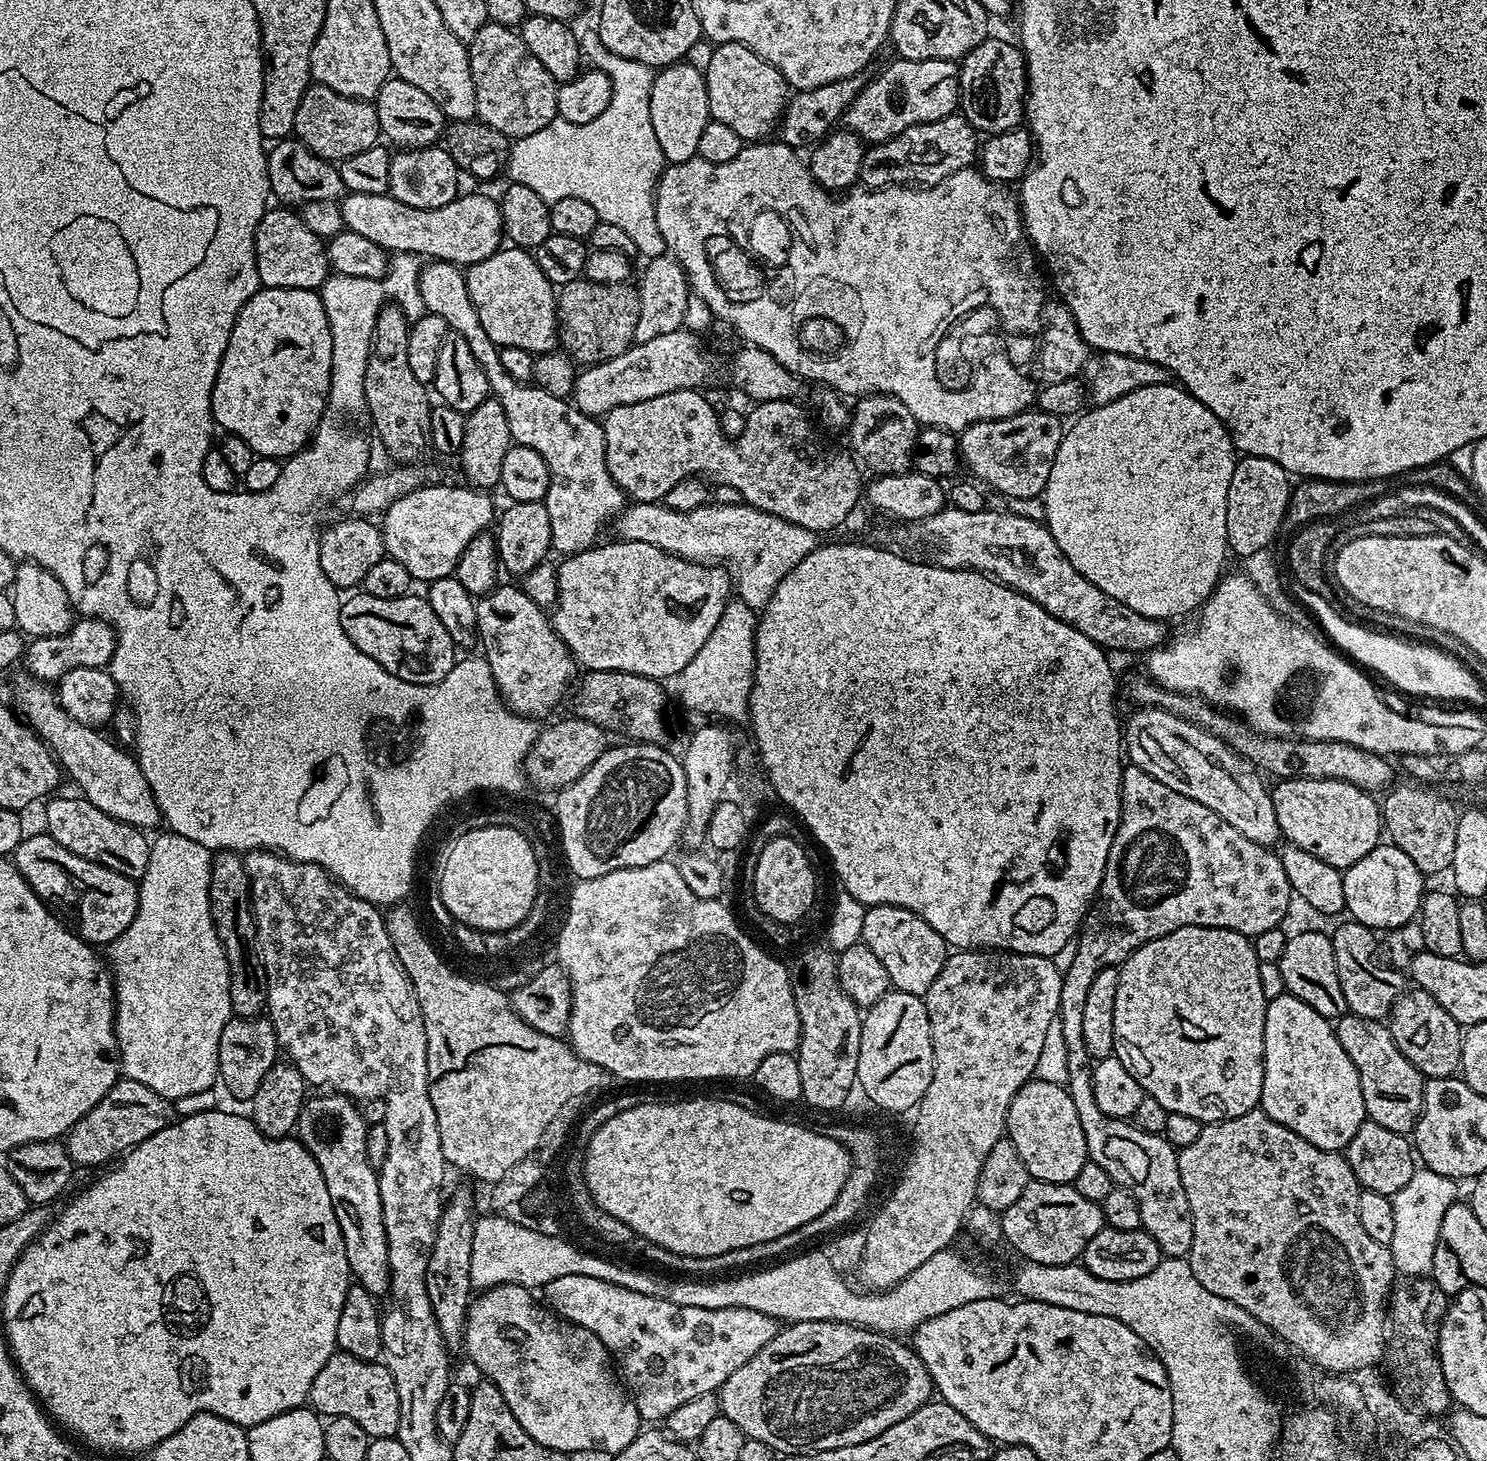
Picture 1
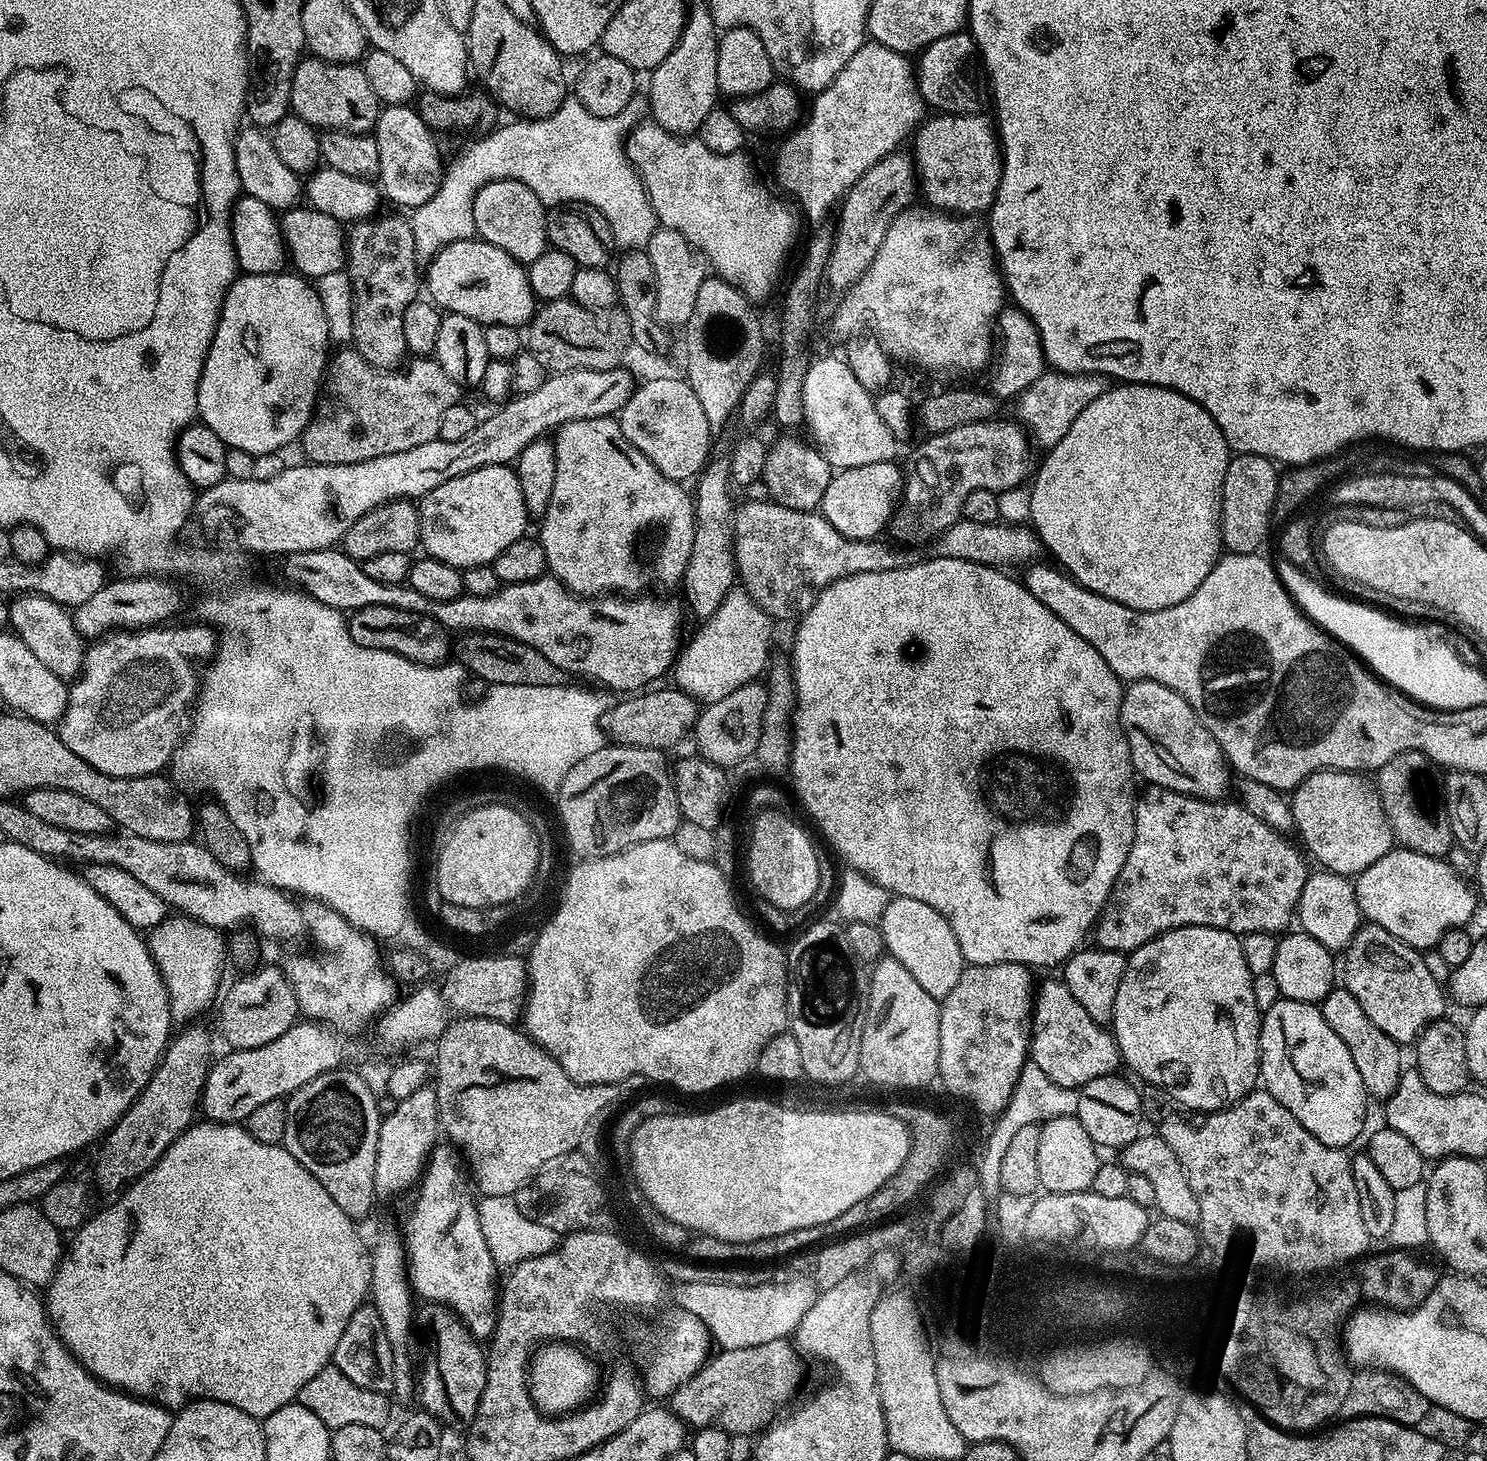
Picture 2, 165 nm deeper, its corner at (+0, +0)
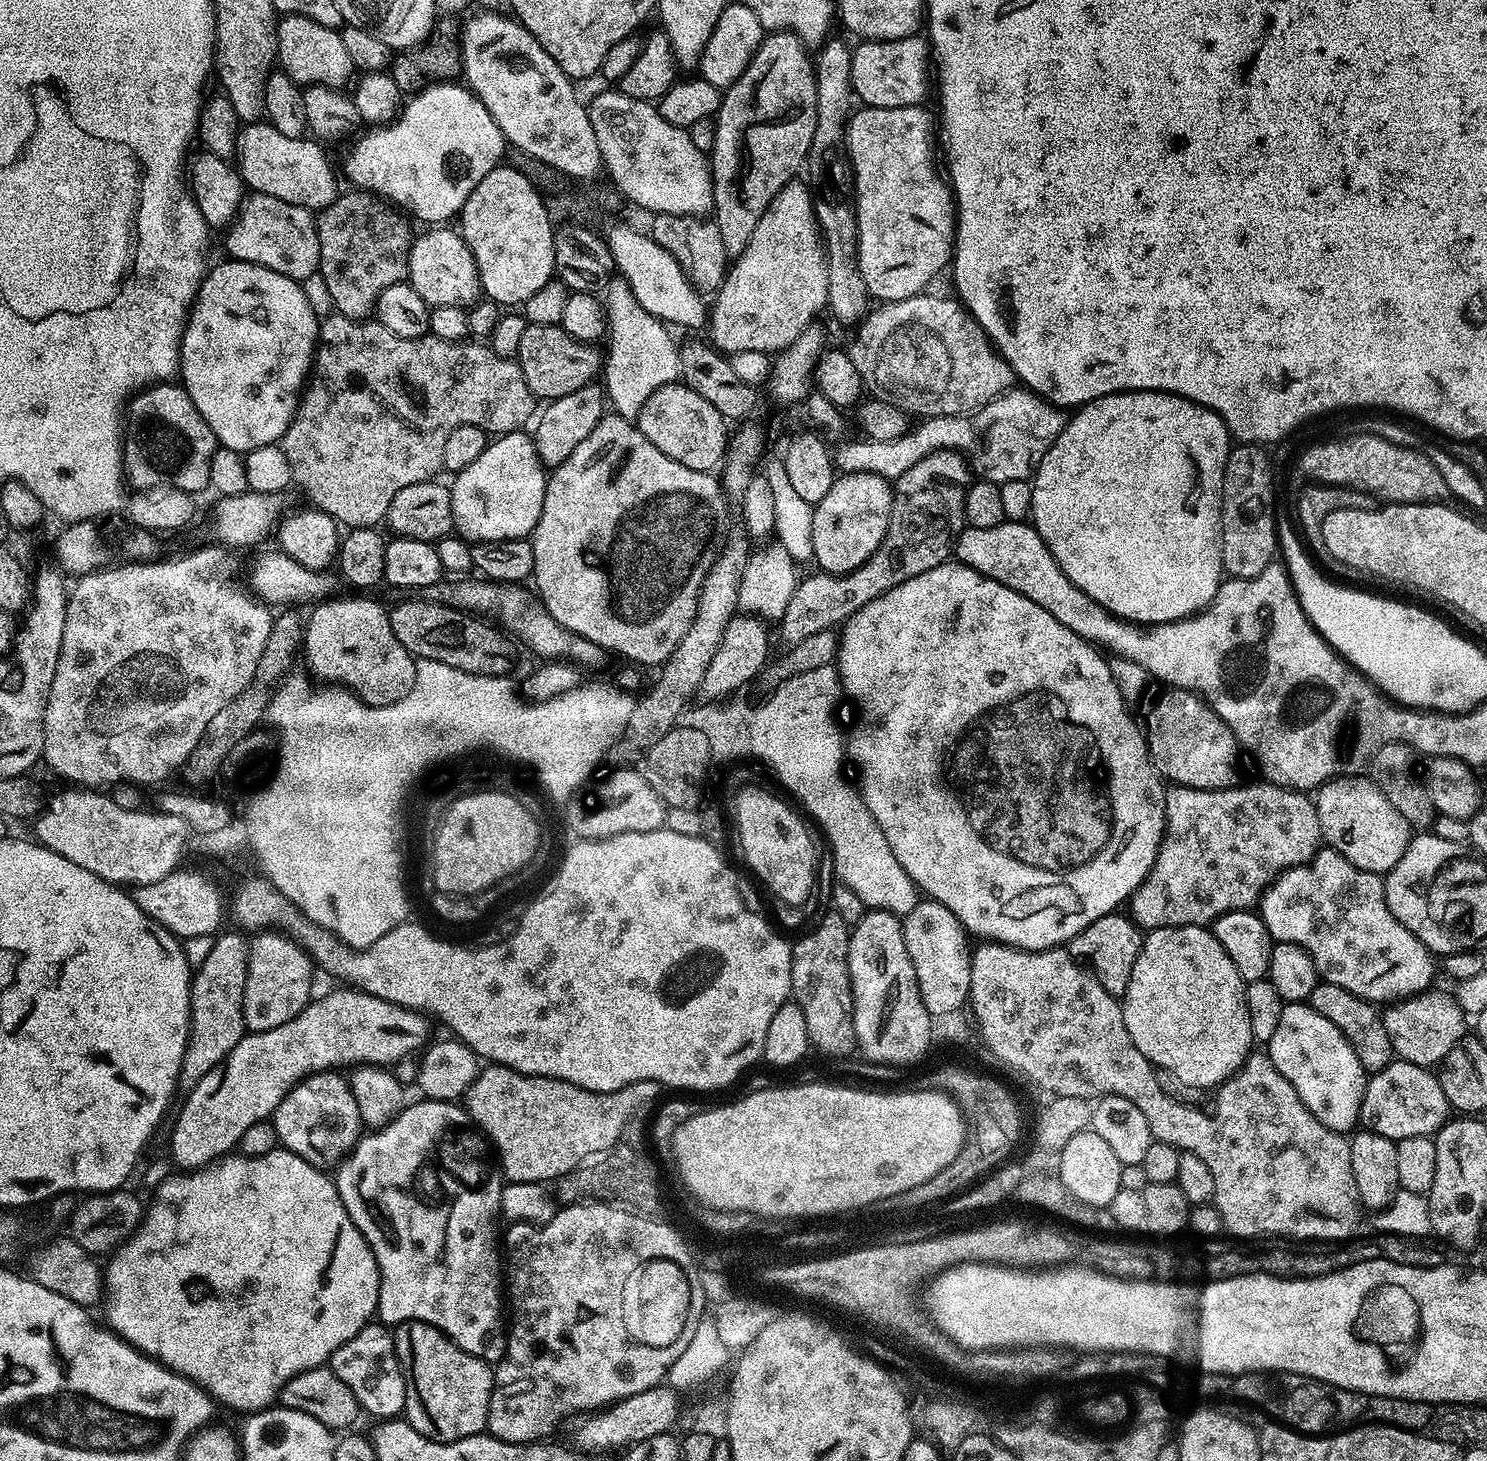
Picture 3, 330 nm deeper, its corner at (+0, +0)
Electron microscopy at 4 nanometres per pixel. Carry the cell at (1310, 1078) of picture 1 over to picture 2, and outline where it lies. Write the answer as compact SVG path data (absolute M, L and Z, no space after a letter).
M1282 998L1274 1002L1274 1006L1270 1006L1268 1012L1263 1013L1260 1021L1260 1080L1263 1091L1278 1098L1278 1102L1282 1102L1282 1106L1286 1106L1286 1110L1290 1110L1290 1114L1294 1114L1294 1118L1298 1118L1298 1122L1302 1122L1302 1126L1306 1126L1306 1130L1310 1130L1310 1134L1314 1134L1314 1138L1318 1138L1318 1142L1322 1142L1326 1147L1347 1149L1348 1144L1354 1143L1359 1138L1360 1131L1364 1128L1364 1115L1368 1112L1370 1097L1362 1086L1362 1078L1358 1075L1358 1066L1354 1066L1354 1058L1350 1058L1350 1050L1346 1050L1346 1042L1342 1042L1342 1038L1338 1038L1338 1034L1330 1030L1326 1018L1320 1013L1317 1005Z

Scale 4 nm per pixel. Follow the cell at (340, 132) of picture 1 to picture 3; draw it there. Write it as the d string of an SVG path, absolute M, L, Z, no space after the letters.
M284 14L279 17L276 26L276 59L279 71L285 72L295 84L301 86L321 84L340 90L354 76L350 53L346 51L339 31L322 26L305 16Z

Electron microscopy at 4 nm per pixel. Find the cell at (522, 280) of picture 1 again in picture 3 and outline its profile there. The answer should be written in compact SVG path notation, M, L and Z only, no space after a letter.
M432 226L415 237L410 250L410 258L408 259L408 279L407 283L412 285L414 290L418 290L418 294L422 294L424 301L432 308L438 306L458 306L467 309L469 306L481 299L482 289L480 286L480 275L476 269L474 262L474 254L470 250L470 246L460 235L459 231L448 229L448 226Z

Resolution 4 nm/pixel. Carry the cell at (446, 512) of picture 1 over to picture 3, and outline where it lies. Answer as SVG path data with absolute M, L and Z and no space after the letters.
M527 431L497 435L466 466L455 473L452 493L452 526L469 542L494 544L497 540L523 540L531 537L542 514L548 476L536 454L536 441Z

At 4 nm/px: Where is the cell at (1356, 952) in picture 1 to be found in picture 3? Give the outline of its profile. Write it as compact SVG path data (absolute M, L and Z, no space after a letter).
M1429 990L1405 996L1389 1003L1382 1012L1393 1053L1401 1060L1427 1069L1439 1065L1440 1061L1446 1058L1446 1054L1450 1054L1450 1050L1457 1047L1466 1036L1466 1017L1458 1006L1455 995L1451 991L1436 991Z

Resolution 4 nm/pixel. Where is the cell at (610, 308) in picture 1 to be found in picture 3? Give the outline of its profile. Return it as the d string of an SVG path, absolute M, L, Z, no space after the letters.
M529 324L520 339L518 363L533 396L547 402L593 383L602 372L602 352L591 343L574 339L560 324Z

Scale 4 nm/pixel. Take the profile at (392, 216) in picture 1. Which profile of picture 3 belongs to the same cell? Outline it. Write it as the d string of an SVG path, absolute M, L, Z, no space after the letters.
M267 122L244 124L240 129L240 135L236 139L238 160L240 156L238 171L245 185L252 192L270 194L270 198L282 198L282 202L294 202L294 206L319 210L330 206L330 202L334 202L342 191L341 177L338 172L338 177L336 177L336 172L332 169L327 154L319 147L323 148L312 138L305 138L304 136L286 138L286 134L278 134L278 130L274 130L274 126Z

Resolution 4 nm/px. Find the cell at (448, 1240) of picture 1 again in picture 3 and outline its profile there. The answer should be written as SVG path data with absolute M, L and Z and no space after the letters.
M406 1320L395 1325L396 1356L400 1359L400 1371L406 1382L406 1402L403 1415L410 1426L431 1440L445 1444L462 1438L481 1435L488 1426L488 1411L494 1383L494 1368L485 1360L479 1360L474 1354L466 1354L442 1330L426 1322Z

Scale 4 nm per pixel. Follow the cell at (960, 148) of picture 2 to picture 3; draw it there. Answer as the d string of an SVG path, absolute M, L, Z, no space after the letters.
M860 106L848 118L848 159L852 162L852 178L854 181L854 207L856 209L856 265L860 267L862 282L866 282L869 297L876 302L891 302L905 300L911 296L919 296L924 288L940 271L949 267L952 253L956 246L956 197L952 185L936 169L936 144L938 148L938 132L932 129L932 116L927 112L927 107L915 108L870 108Z

